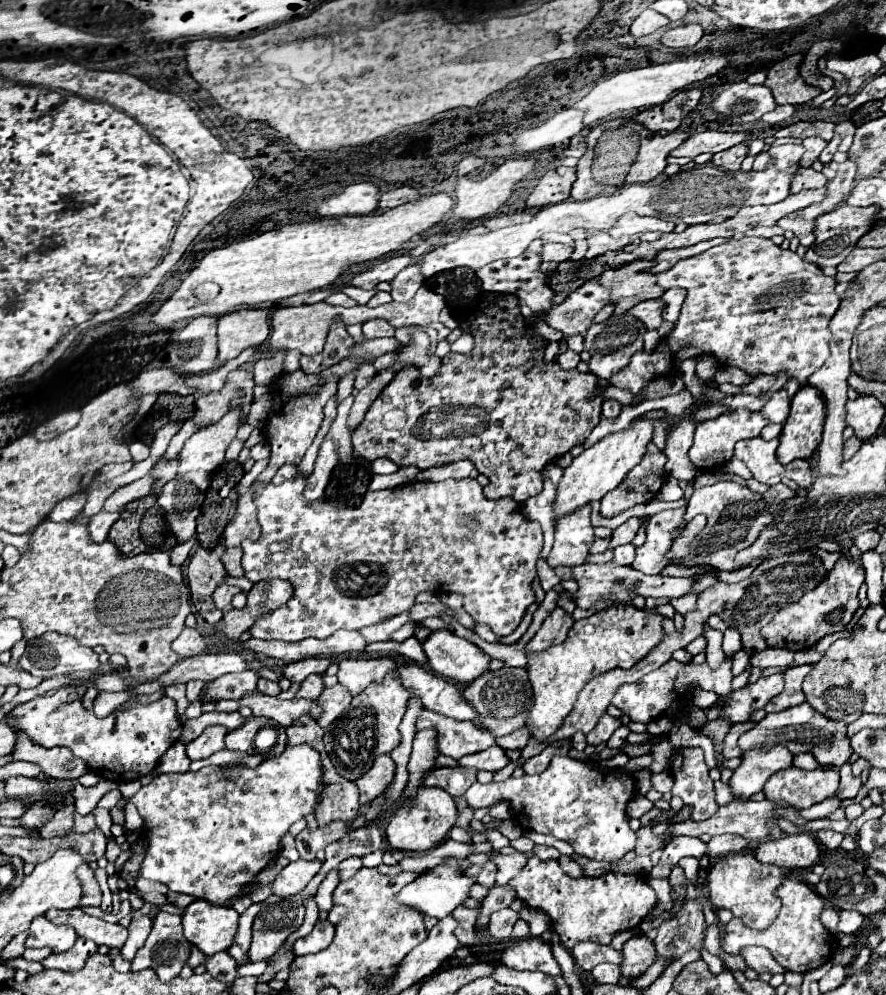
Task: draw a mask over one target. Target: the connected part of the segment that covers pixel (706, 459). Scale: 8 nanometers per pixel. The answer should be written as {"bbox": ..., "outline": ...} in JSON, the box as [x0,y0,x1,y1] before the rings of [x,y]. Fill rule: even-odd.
{"bbox":[688,408,768,470],"outline":[[[746,408],[732,410],[728,414],[722,414],[716,420],[708,420],[696,426],[694,432],[694,442],[688,450],[688,456],[694,466],[699,469],[712,470],[718,466],[727,463],[734,456],[734,446],[742,438],[754,438],[760,434],[760,430],[768,424],[768,420],[760,412],[750,412]]]}

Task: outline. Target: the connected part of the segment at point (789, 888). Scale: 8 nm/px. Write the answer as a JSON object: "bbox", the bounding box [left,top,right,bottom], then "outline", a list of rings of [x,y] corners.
{"bbox":[722,876,838,974],"outline":[[[792,876],[784,878],[784,882],[778,886],[776,895],[782,902],[782,908],[780,908],[780,914],[774,920],[774,924],[766,932],[756,932],[756,930],[750,930],[748,926],[744,926],[738,918],[732,918],[730,930],[726,932],[726,936],[722,940],[722,950],[728,954],[740,954],[740,950],[746,946],[764,946],[770,950],[770,954],[776,958],[776,962],[782,964],[784,970],[788,970],[788,972],[806,974],[814,968],[820,968],[822,964],[828,962],[828,958],[834,956],[834,952],[838,948],[836,936],[830,934],[818,920],[820,912],[826,908],[826,900],[822,900],[822,896],[818,896],[818,892],[812,886],[808,886],[800,878],[792,878]]]}

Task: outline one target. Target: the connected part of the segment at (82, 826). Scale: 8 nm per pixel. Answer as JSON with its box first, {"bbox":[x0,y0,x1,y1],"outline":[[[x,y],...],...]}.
{"bbox":[72,813,96,833],"outline":[[[77,813],[72,832],[86,833],[96,828],[95,819],[92,813],[82,816]]]}

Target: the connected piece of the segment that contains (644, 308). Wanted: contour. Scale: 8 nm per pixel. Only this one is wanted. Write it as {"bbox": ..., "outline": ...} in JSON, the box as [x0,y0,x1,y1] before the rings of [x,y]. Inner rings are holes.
{"bbox":[630,298,666,330],"outline":[[[658,298],[658,300],[646,300],[642,304],[636,304],[630,314],[636,316],[638,320],[642,320],[646,324],[648,330],[656,330],[662,324],[662,310],[666,308],[666,304]]]}

